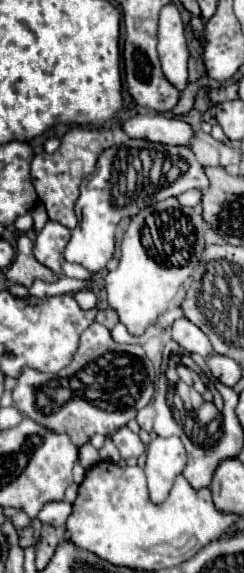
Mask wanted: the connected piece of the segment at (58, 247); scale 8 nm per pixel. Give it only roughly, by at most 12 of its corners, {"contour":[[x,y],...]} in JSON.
{"contour":[[48,221],[34,243],[34,257],[60,275],[70,229]]}

